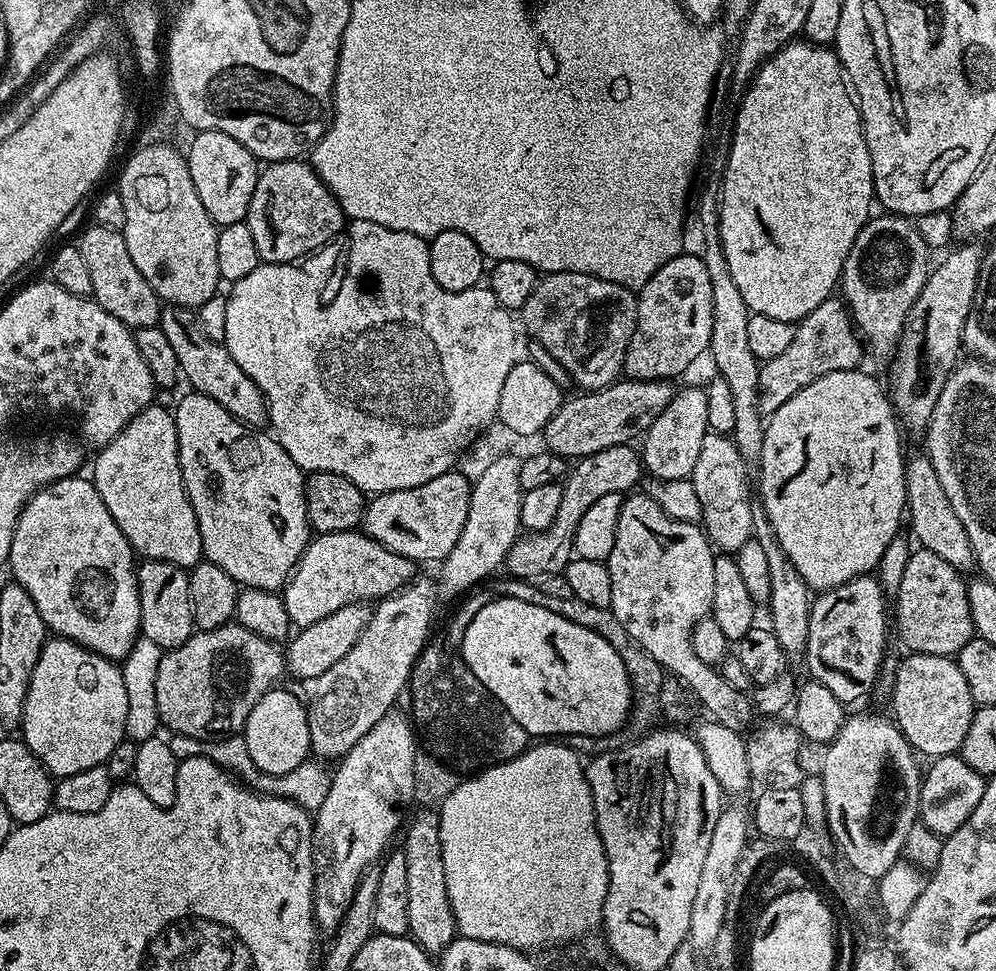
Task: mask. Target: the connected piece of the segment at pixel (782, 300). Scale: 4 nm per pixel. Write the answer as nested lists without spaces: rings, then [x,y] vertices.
[[[789,42],[783,48],[779,48],[756,71],[752,83],[741,95],[745,96],[740,100],[740,109],[736,112],[736,125],[732,128],[732,145],[728,148],[728,161],[724,164],[724,181],[718,184],[720,237],[726,254],[726,266],[730,266],[734,286],[738,286],[742,293],[749,313],[766,318],[779,318],[782,322],[798,322],[806,318],[810,310],[817,308],[822,301],[829,299],[837,291],[844,263],[850,254],[850,246],[854,246],[854,238],[858,238],[862,226],[868,223],[874,212],[870,150],[866,146],[860,109],[850,91],[844,69],[840,67],[840,59],[831,47],[809,42],[796,43]]]

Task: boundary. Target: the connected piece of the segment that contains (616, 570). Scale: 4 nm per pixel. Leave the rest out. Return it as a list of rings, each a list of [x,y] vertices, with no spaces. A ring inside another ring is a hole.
[[[629,495],[625,499],[622,506],[622,514],[618,514],[618,530],[614,534],[614,550],[610,550],[606,561],[608,573],[610,574],[611,610],[614,617],[622,622],[622,626],[626,628],[627,633],[640,644],[645,646],[653,646],[652,644],[687,645],[692,639],[692,631],[695,630],[696,624],[712,611],[712,603],[714,602],[714,562],[716,561],[713,545],[700,524],[678,522],[678,518],[670,518],[670,514],[666,514],[666,510],[662,510],[662,506],[658,506],[658,502],[651,500],[648,495],[636,495]]]

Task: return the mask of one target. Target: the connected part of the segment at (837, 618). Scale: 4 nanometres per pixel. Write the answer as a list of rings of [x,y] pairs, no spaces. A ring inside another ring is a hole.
[[[875,575],[859,576],[842,586],[825,588],[820,596],[811,601],[808,614],[808,641],[802,653],[802,660],[808,663],[807,675],[811,679],[822,682],[838,702],[845,706],[852,706],[855,700],[863,698],[867,692],[871,693],[874,683],[880,672],[880,663],[886,655],[884,647],[888,644],[888,632],[890,636],[890,620],[884,615],[889,615],[890,604],[884,595],[884,588],[880,585]]]

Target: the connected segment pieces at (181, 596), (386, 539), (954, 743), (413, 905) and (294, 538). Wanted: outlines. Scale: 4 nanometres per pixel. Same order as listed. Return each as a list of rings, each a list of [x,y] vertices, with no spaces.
[[[144,560],[137,567],[138,598],[140,599],[140,631],[143,636],[167,650],[182,646],[192,636],[192,607],[188,572],[161,560]]]
[[[460,470],[438,474],[438,478],[422,482],[422,486],[410,486],[410,490],[381,492],[367,501],[362,531],[374,542],[386,546],[386,550],[402,554],[410,561],[442,562],[454,550],[462,526],[466,526],[471,493],[472,484]]]
[[[914,652],[905,657],[896,665],[896,681],[890,697],[896,725],[921,757],[957,755],[978,707],[970,698],[966,677],[951,656]]]
[[[439,811],[424,812],[412,824],[408,833],[405,831],[402,851],[406,858],[406,871],[408,881],[408,905],[406,906],[406,918],[408,919],[408,931],[411,939],[415,940],[425,952],[439,954],[443,952],[450,942],[455,940],[458,933],[454,910],[450,906],[450,894],[446,894],[446,866],[442,866],[442,838],[440,837]]]
[[[189,391],[187,395],[177,402],[176,408],[174,407],[176,433],[178,434],[178,454],[180,455],[180,469],[184,479],[184,489],[189,502],[194,506],[194,514],[198,518],[198,530],[202,534],[204,556],[212,564],[222,566],[222,570],[226,570],[226,574],[230,574],[230,578],[234,578],[237,585],[245,588],[261,588],[267,592],[276,592],[283,589],[310,539],[308,515],[306,514],[306,494],[304,493],[305,473],[300,471],[299,466],[294,462],[294,458],[290,458],[290,454],[286,454],[286,450],[282,450],[280,443],[267,431],[250,428],[247,424],[238,422],[230,413],[222,410],[222,406],[218,406],[218,402],[214,402],[214,398],[203,396],[201,392]]]

